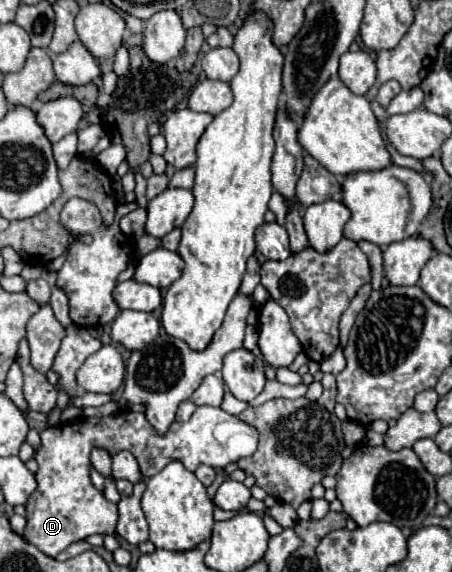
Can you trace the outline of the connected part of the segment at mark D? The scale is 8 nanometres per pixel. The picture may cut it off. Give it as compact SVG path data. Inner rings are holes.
M198 406L196 412L192 414L192 418L188 422L172 422L166 434L158 434L150 422L146 420L146 416L142 412L132 412L132 410L120 410L112 416L106 418L76 418L72 422L62 422L58 426L46 428L44 432L40 432L40 448L34 452L34 458L38 462L38 474L36 474L36 482L38 488L36 492L30 496L30 500L26 502L26 528L22 532L22 538L26 538L26 542L34 544L38 550L42 550L48 556L58 556L66 546L70 546L72 542L84 540L92 534L114 534L116 522L118 522L118 506L108 502L104 498L102 492L98 492L92 484L90 477L90 452L94 448L102 448L106 450L110 456L118 454L120 450L128 450L136 456L142 474L146 474L146 478L158 474L166 464L170 464L172 460L182 462L188 470L196 470L198 464L206 464L212 468L224 468L230 462L238 462L240 458L252 456L256 452L258 446L258 430L246 422L242 422L236 416L226 414L222 408L214 408L214 406Z

